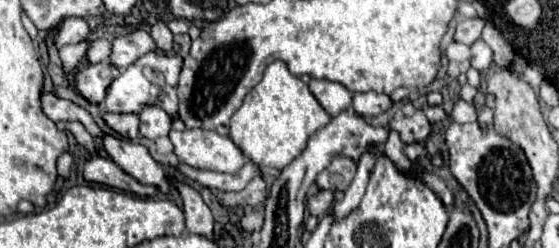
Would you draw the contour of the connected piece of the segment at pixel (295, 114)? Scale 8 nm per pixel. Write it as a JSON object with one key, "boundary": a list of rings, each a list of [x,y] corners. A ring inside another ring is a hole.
{"boundary":[[[271,62],[263,80],[245,96],[243,106],[231,118],[231,140],[259,168],[283,170],[307,146],[307,140],[323,128],[331,116],[319,106],[307,84],[293,76],[283,62]]]}

